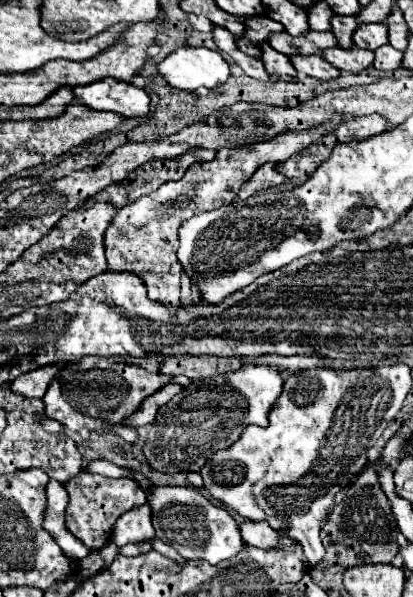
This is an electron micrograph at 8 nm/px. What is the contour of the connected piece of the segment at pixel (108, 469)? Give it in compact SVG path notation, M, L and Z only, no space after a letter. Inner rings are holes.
M93 460L89 466L87 466L87 472L89 474L103 474L103 476L111 476L111 478L117 478L117 476L129 476L125 468L119 468L107 460Z

